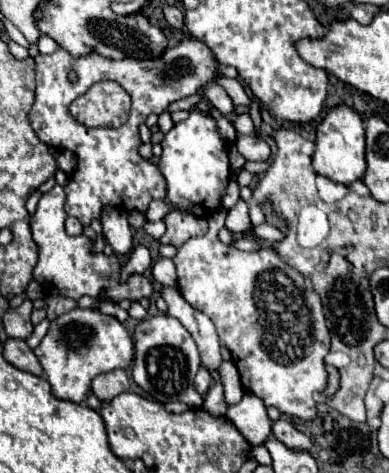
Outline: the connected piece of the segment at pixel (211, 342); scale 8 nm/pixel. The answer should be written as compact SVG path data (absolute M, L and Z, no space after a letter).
M163 288L161 296L165 298L169 310L169 316L175 316L181 320L181 324L191 332L199 352L201 352L201 362L209 372L217 372L219 366L223 364L221 352L219 352L219 338L215 332L213 322L199 310L191 308L183 296L179 296L179 290L175 288Z

